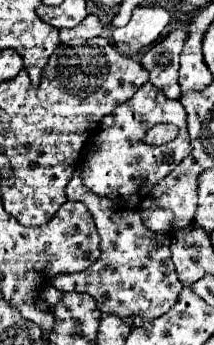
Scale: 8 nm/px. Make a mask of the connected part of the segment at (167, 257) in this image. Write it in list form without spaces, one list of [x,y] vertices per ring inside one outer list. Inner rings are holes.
[[[76,171],[74,177],[70,179],[66,187],[66,195],[72,201],[82,201],[90,209],[96,221],[96,229],[102,237],[100,243],[102,255],[90,269],[52,277],[50,285],[56,287],[58,291],[88,293],[90,297],[94,297],[102,313],[114,313],[130,327],[154,321],[154,317],[160,317],[162,313],[172,309],[172,305],[176,305],[178,301],[182,285],[172,265],[170,235],[152,233],[142,223],[142,217],[136,209],[124,209],[120,205],[114,205],[114,201],[108,197],[100,197],[84,189],[80,171]]]

